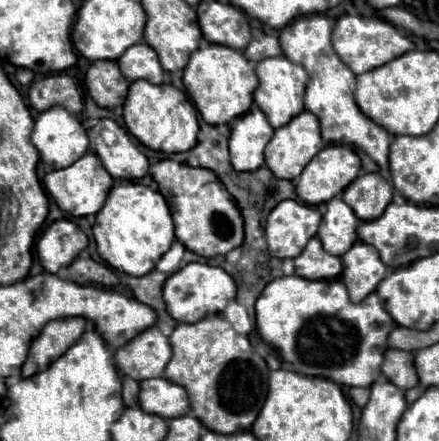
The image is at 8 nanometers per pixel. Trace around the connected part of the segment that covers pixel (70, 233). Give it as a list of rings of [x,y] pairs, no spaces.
[[[66,218],[52,222],[36,244],[40,264],[46,272],[54,274],[62,266],[70,266],[72,260],[88,246],[88,238],[82,228]]]

